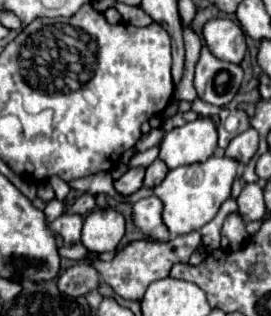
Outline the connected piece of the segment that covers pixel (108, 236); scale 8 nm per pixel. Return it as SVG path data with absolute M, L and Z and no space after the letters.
M112 208L94 210L84 218L82 244L92 252L112 252L124 238L124 216Z

